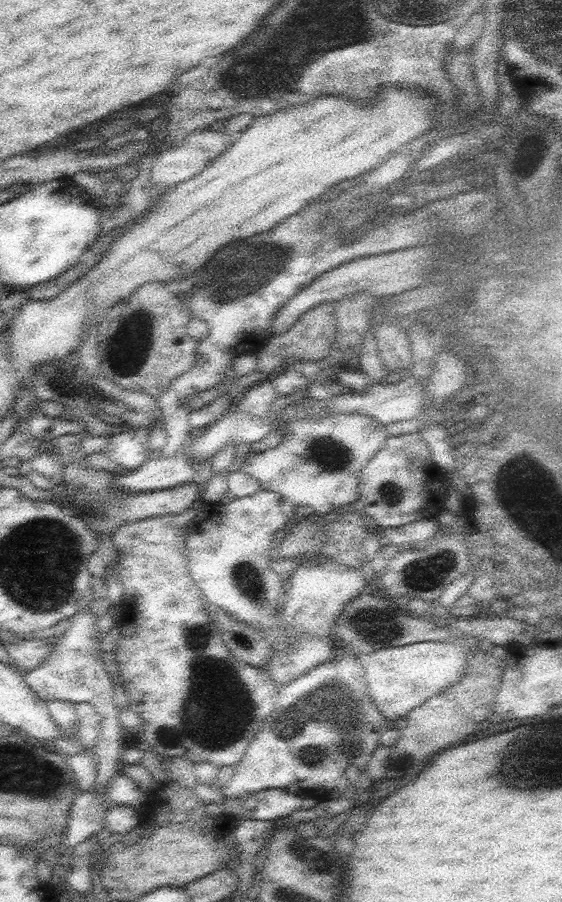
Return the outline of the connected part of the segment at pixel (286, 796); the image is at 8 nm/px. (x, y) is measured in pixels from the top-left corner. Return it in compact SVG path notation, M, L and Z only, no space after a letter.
M269 788L254 792L243 799L244 819L286 820L300 810L303 798L284 791L283 788Z

